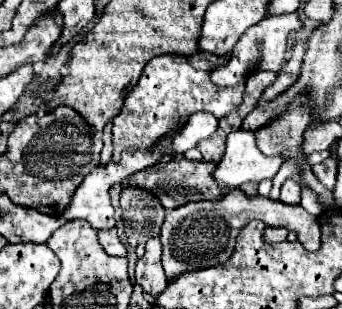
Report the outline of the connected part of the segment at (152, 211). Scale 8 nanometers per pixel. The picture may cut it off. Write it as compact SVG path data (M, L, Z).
M125 186L121 192L121 218L125 222L125 234L135 248L138 258L145 252L145 242L159 236L165 218L165 208L149 192L137 186Z

